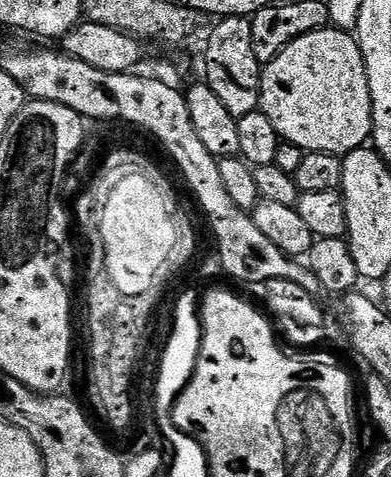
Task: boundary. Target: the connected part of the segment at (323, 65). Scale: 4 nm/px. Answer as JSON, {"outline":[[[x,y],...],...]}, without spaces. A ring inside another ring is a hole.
{"outline":[[[326,29],[291,41],[291,45],[287,45],[279,57],[264,64],[259,109],[271,121],[271,125],[275,125],[284,142],[301,147],[305,153],[322,151],[344,157],[357,147],[366,146],[373,133],[373,98],[365,58],[356,38],[347,31]]]}

